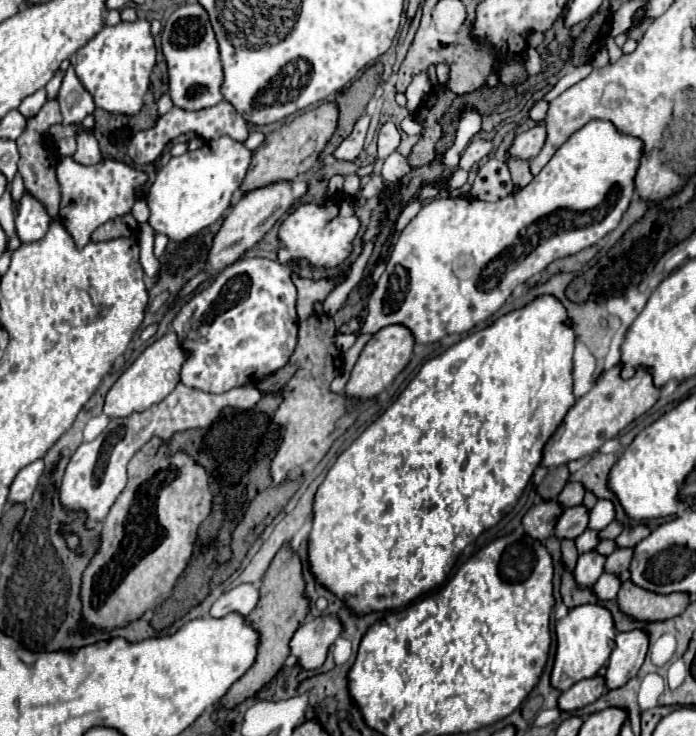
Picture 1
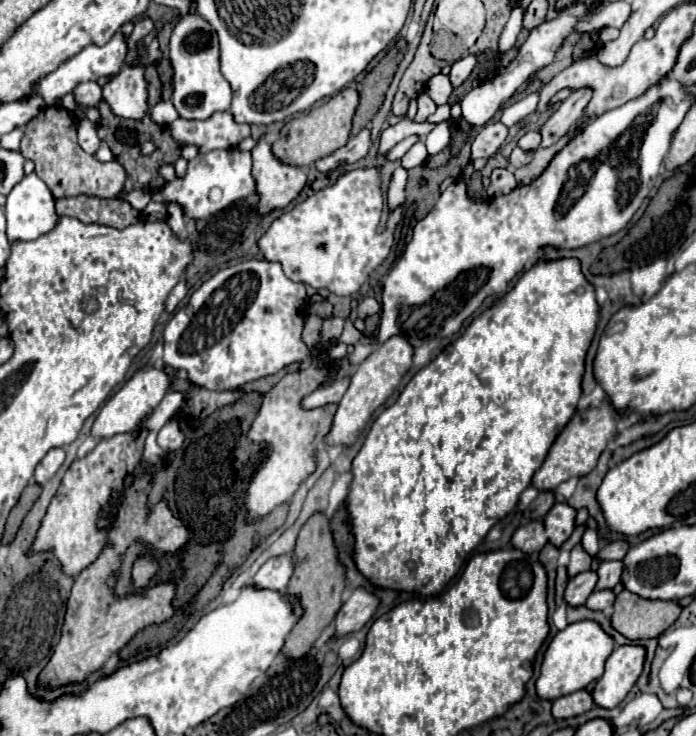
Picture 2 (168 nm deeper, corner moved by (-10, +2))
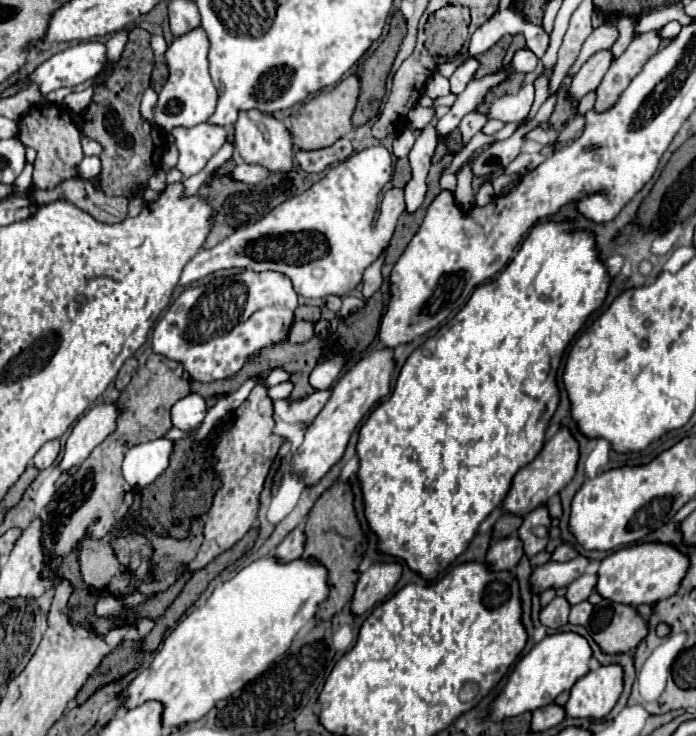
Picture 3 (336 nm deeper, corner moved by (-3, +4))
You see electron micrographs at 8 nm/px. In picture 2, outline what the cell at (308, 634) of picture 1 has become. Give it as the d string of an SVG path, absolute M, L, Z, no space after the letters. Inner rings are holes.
M364 588L352 592L352 596L344 602L334 618L334 638L358 632L376 612L378 598Z

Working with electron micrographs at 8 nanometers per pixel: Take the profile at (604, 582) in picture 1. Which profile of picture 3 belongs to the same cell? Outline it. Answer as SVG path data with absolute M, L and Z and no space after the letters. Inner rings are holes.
M585 600L581 604L575 604L569 612L569 624L579 624L579 626L587 626L587 620L593 612L593 606Z

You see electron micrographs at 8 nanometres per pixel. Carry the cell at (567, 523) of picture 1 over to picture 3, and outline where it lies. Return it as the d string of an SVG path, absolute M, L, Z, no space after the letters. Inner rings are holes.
M545 506L529 512L523 518L523 524L517 530L517 538L523 542L525 556L535 556L537 552L545 550L549 540L549 524L551 520Z

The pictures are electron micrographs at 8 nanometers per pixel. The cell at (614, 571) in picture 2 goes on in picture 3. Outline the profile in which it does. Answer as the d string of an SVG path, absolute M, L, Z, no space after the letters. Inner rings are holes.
M583 574L577 580L573 580L573 584L569 584L567 586L567 592L565 592L565 598L569 600L569 604L575 606L575 604L587 600L589 594L593 592L595 582L597 582L597 576L595 574Z

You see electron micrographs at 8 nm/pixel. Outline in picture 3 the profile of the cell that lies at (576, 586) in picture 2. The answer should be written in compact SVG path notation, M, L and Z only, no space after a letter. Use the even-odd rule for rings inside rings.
M553 598L551 604L547 604L541 614L539 620L543 626L547 628L561 628L567 624L567 616L569 616L569 602L565 598Z

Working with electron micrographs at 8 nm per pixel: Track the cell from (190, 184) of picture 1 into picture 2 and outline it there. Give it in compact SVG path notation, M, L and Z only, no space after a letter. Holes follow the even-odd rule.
M224 148L198 154L194 160L188 162L186 174L176 176L172 182L166 182L158 192L152 194L152 200L168 204L174 202L184 210L184 216L192 220L210 218L212 214L224 210L224 206L230 206L232 202L246 198L256 190L250 170L252 170L252 154L240 148Z

